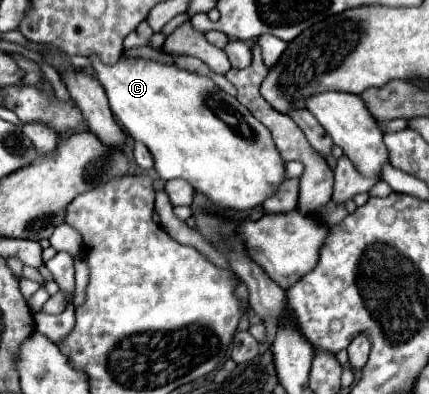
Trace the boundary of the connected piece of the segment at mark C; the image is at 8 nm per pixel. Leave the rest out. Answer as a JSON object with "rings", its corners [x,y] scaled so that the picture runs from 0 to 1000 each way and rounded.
{"rings":[[[212,137],[207,152],[226,203],[245,223],[273,310],[310,355],[324,355],[347,376],[361,401],[361,431],[380,457],[427,452],[455,487],[478,492],[492,513],[520,528],[585,533],[636,497],[646,472],[669,452],[632,335],[552,249],[524,239],[487,193],[459,193],[413,162],[324,142],[287,142],[268,162],[240,162],[221,137]]]}

